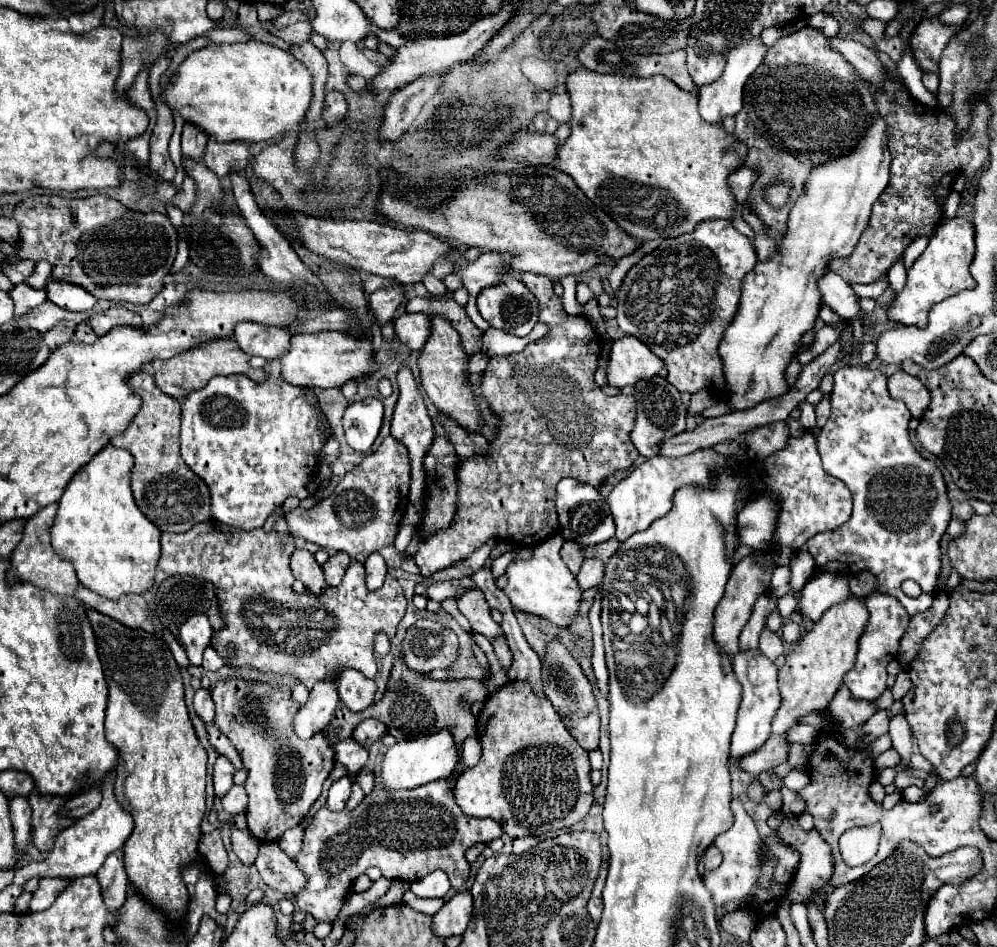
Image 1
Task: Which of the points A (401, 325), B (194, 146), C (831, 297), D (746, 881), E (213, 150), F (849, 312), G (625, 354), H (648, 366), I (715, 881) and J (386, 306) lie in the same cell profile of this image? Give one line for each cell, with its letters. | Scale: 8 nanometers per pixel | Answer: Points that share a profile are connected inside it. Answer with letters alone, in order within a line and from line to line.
A
B
C F
D I
E
G H
J

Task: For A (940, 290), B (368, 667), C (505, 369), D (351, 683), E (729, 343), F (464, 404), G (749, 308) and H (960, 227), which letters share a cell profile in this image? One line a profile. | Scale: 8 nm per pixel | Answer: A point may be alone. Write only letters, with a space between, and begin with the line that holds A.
A H
B
C
D
E G
F

